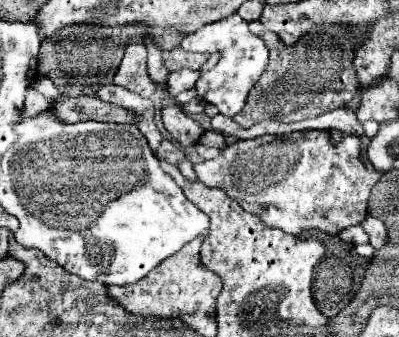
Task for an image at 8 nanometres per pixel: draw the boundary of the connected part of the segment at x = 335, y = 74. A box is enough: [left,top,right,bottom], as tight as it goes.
[234,22,368,128]

